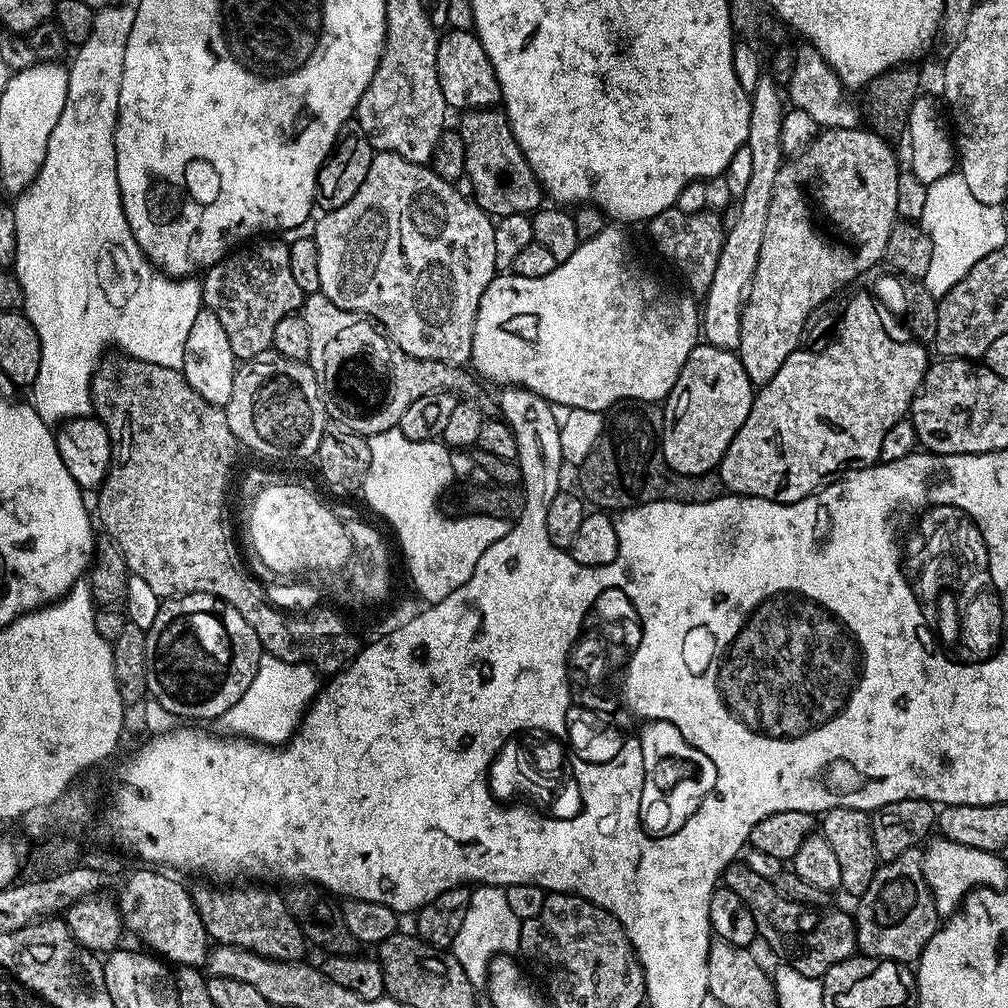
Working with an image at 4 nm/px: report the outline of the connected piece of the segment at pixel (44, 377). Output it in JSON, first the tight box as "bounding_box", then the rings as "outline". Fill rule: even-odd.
{"bounding_box":[11,2,204,426],"outline":[[[114,2],[96,12],[90,38],[78,45],[76,57],[67,65],[66,106],[62,118],[58,118],[58,126],[50,134],[46,158],[32,185],[19,193],[16,204],[11,205],[16,231],[14,271],[24,295],[22,311],[40,339],[38,378],[30,385],[30,403],[50,426],[76,416],[93,415],[92,376],[109,350],[116,349],[158,366],[181,369],[186,338],[204,298],[199,279],[170,276],[145,256],[130,230],[130,222],[126,222],[120,201],[116,169],[120,67],[126,62],[126,42],[135,17],[136,4],[132,2]]]}

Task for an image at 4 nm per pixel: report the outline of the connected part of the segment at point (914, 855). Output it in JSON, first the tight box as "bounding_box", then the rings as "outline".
{"bounding_box":[855,847,942,961],"outline":[[[919,847],[906,850],[906,854],[898,854],[898,858],[881,863],[870,886],[866,886],[866,890],[855,904],[856,947],[863,955],[876,960],[919,961],[922,950],[928,945],[942,920],[936,910],[932,891],[928,889],[928,883],[924,877],[924,854]]]}

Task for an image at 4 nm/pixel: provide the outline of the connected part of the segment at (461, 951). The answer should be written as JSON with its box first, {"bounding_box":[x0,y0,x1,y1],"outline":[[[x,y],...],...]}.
{"bounding_box":[451,886,521,982],"outline":[[[476,886],[471,889],[470,906],[466,918],[462,918],[462,930],[454,938],[451,951],[474,982],[488,979],[488,963],[497,954],[512,954],[520,947],[521,920],[515,916],[506,902],[503,888]]]}

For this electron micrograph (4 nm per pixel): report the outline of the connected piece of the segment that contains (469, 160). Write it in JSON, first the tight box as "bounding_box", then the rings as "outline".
{"bounding_box":[458,107,546,218],"outline":[[[491,107],[468,110],[461,116],[464,117],[460,120],[458,131],[466,150],[464,175],[467,183],[472,183],[471,195],[475,203],[493,218],[535,212],[545,203],[546,193],[514,138],[507,115]]]}

